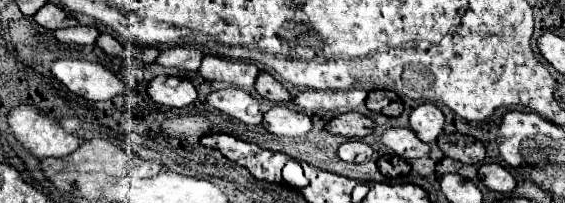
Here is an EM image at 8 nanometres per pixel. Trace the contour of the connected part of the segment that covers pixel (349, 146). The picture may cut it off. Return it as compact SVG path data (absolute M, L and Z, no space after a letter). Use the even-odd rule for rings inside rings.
M345 141L337 149L337 157L345 163L365 163L371 159L373 149L361 141Z

